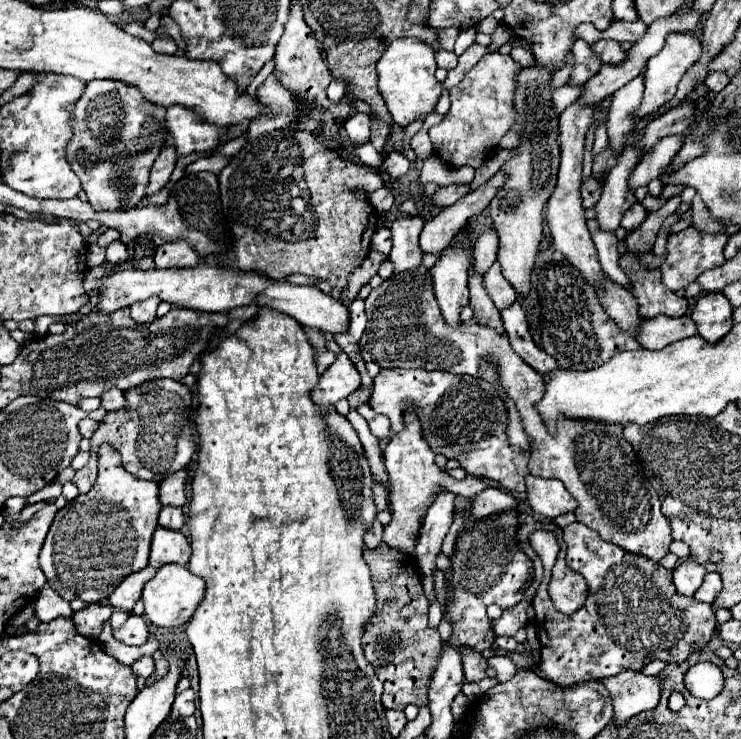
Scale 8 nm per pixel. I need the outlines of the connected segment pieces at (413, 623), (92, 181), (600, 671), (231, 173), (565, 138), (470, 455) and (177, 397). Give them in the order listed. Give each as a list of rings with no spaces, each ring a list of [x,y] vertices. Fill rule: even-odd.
[[[382,543],[378,549],[364,549],[364,561],[370,567],[370,575],[376,591],[376,619],[364,631],[362,649],[368,661],[374,665],[378,679],[384,683],[382,703],[386,709],[404,711],[406,705],[428,705],[428,679],[432,675],[432,663],[440,655],[440,633],[428,625],[428,599],[422,589],[416,559],[412,555],[400,555],[400,551]]]
[[[94,79],[84,87],[82,97],[74,103],[70,115],[72,139],[66,147],[68,163],[72,171],[80,177],[82,189],[88,195],[92,207],[134,207],[144,197],[144,187],[148,183],[150,167],[154,159],[160,155],[162,145],[166,143],[166,107],[156,105],[134,87],[124,81],[114,79]]]
[[[570,523],[568,527],[564,527],[564,541],[568,545],[566,549],[566,563],[570,569],[578,571],[586,581],[588,581],[588,599],[586,599],[586,605],[580,607],[576,613],[572,615],[564,615],[560,611],[554,609],[554,605],[550,605],[550,597],[540,597],[540,593],[536,595],[536,601],[534,601],[534,609],[536,609],[536,619],[534,619],[534,625],[536,625],[536,633],[538,633],[538,639],[540,639],[540,653],[542,653],[542,659],[540,659],[540,673],[542,677],[546,677],[548,681],[560,685],[560,687],[570,687],[574,683],[580,683],[580,681],[588,681],[588,679],[602,679],[602,677],[612,677],[612,675],[618,675],[620,671],[626,671],[626,669],[634,669],[634,671],[640,671],[646,663],[654,661],[654,659],[662,659],[666,663],[682,663],[688,659],[688,647],[692,647],[692,639],[700,639],[700,647],[696,649],[704,649],[704,645],[710,641],[712,637],[712,607],[706,605],[706,603],[698,603],[696,599],[684,599],[682,595],[676,595],[676,589],[672,587],[672,571],[664,569],[662,565],[658,563],[652,563],[650,559],[644,559],[640,555],[632,555],[604,539],[600,539],[600,535],[596,535],[596,531],[592,531],[590,527],[586,527],[584,523]]]
[[[284,129],[248,141],[220,171],[218,181],[224,215],[236,237],[236,257],[220,261],[220,265],[258,271],[274,281],[304,273],[316,277],[320,281],[318,287],[334,295],[334,299],[340,297],[350,271],[364,261],[370,251],[370,237],[378,229],[378,213],[368,201],[368,195],[384,185],[378,171],[346,161],[334,151],[320,147],[318,139],[308,131]]]
[[[574,101],[560,115],[560,151],[562,151],[562,159],[560,159],[556,189],[554,189],[552,197],[548,199],[546,217],[548,217],[548,227],[552,231],[554,249],[560,251],[570,261],[570,265],[576,267],[582,273],[582,277],[592,287],[598,289],[600,283],[604,281],[604,273],[602,273],[602,267],[596,259],[596,247],[594,247],[590,231],[586,227],[586,217],[584,217],[582,199],[580,199],[580,185],[582,185],[580,183],[580,173],[582,173],[584,139],[586,139],[586,133],[588,133],[592,123],[594,123],[594,109],[590,105],[580,103],[580,101]]]
[[[382,369],[380,375],[374,377],[370,405],[376,413],[384,413],[390,419],[392,433],[404,429],[404,411],[414,407],[422,423],[424,439],[436,455],[456,459],[468,475],[492,479],[510,493],[524,493],[524,477],[530,473],[530,453],[514,451],[508,443],[508,409],[492,383],[470,375],[452,375],[448,371]]]
[[[154,379],[128,389],[126,399],[126,407],[106,413],[100,429],[92,435],[90,461],[98,461],[98,449],[102,443],[106,443],[122,455],[122,465],[140,479],[162,481],[164,475],[188,465],[196,451],[192,391],[174,379]]]

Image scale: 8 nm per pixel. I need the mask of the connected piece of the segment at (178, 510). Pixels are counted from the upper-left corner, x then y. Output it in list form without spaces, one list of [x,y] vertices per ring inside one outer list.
[[[162,507],[158,523],[168,529],[182,529],[184,525],[184,511],[182,507]]]

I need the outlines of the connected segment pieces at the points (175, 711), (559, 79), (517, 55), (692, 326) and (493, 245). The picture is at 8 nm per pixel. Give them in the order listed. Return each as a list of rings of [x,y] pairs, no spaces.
[[[186,689],[176,695],[176,701],[172,705],[172,715],[176,717],[188,717],[194,713],[194,691]]]
[[[570,51],[565,61],[565,65],[560,70],[556,71],[551,79],[552,87],[554,87],[554,89],[557,89],[567,83],[573,66],[574,57],[572,51]]]
[[[512,48],[511,57],[521,66],[530,66],[534,63],[534,56],[531,51],[525,50],[524,48]]]
[[[656,317],[644,319],[640,325],[638,343],[646,349],[664,349],[666,345],[696,335],[696,323],[690,317]]]
[[[492,229],[488,233],[482,233],[476,239],[474,251],[472,251],[472,255],[474,255],[474,265],[472,265],[474,273],[484,275],[492,267],[492,263],[496,261],[496,253],[498,253],[498,235],[496,235],[496,231]]]

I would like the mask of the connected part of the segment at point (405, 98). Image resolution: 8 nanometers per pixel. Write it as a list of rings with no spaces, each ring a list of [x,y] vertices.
[[[394,39],[378,61],[378,87],[388,105],[388,111],[400,127],[406,127],[420,115],[428,115],[434,111],[436,101],[442,93],[442,85],[434,77],[436,59],[432,45],[420,39]]]

